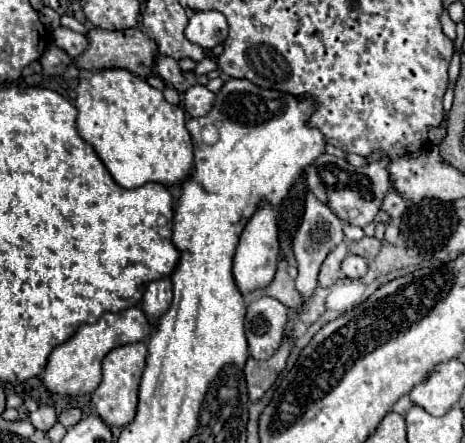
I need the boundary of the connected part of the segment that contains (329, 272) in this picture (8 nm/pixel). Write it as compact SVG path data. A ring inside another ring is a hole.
M340 243L334 251L328 253L328 257L324 259L324 263L320 267L320 275L318 275L320 287L332 287L340 279L340 263L346 257L346 253L348 253L346 243Z

